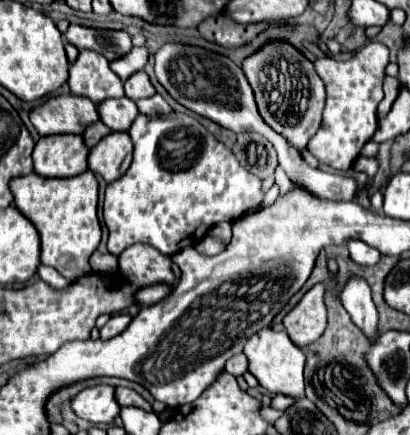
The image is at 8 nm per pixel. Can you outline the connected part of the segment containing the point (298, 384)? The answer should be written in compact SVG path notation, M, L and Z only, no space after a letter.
M262 329L260 333L252 335L244 347L244 355L248 357L248 371L258 379L258 383L270 391L280 393L292 399L304 397L304 353L298 345L290 341L286 331L272 331Z

